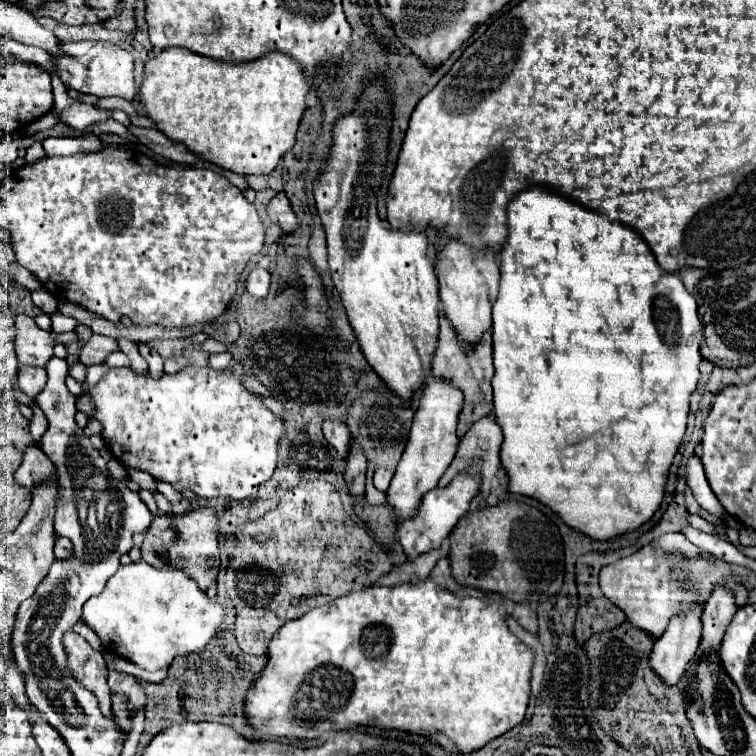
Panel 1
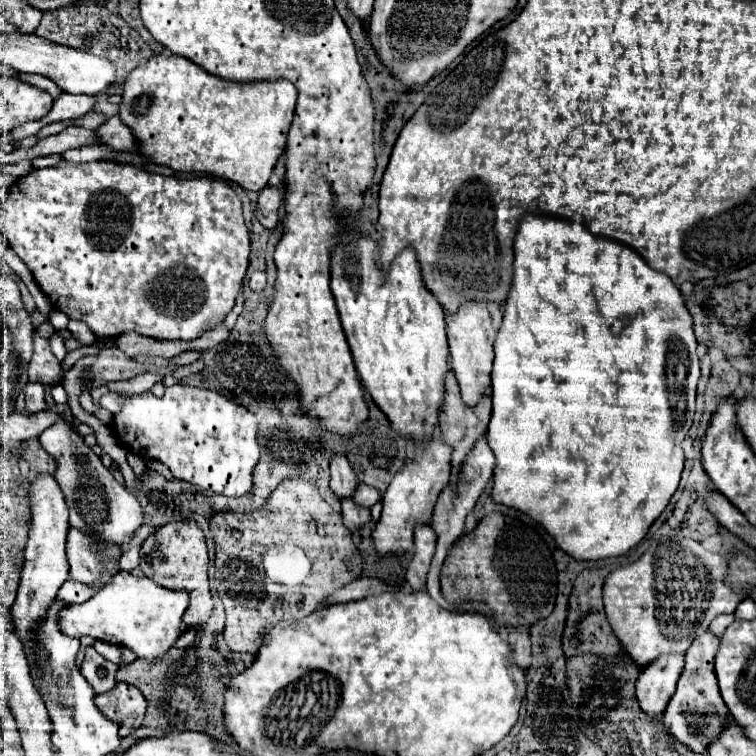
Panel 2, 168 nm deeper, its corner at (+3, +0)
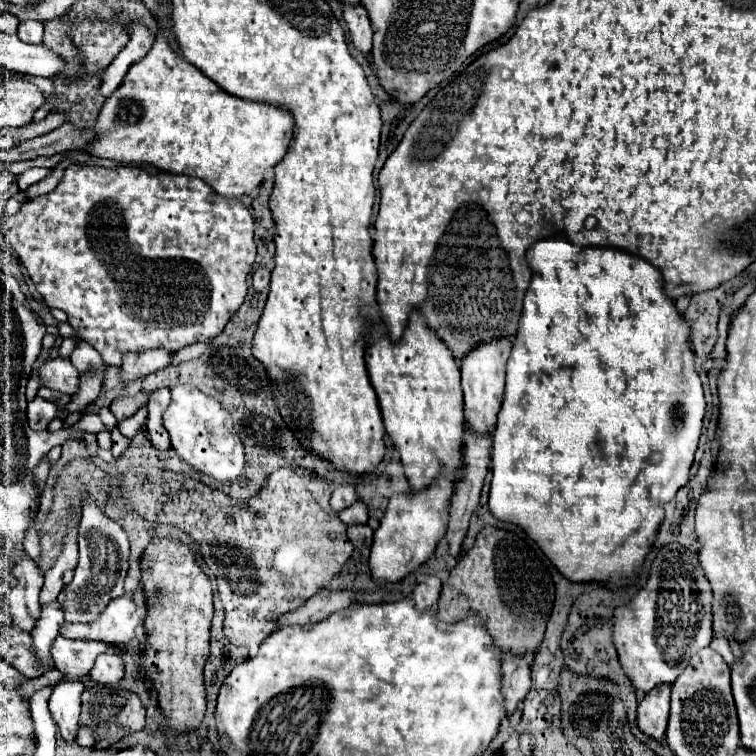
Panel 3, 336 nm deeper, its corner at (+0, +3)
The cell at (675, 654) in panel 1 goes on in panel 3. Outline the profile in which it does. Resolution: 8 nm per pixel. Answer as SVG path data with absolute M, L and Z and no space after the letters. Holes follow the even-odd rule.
M658 686L654 692L646 694L638 704L636 726L640 732L650 736L656 742L664 740L668 726L668 708L670 708L670 686Z

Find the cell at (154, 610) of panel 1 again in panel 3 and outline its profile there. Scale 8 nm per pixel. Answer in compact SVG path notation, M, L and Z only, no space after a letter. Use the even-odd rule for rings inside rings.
M124 594L118 600L110 600L94 624L64 624L60 634L74 640L96 640L108 646L120 646L134 638L136 628L136 604L128 594Z

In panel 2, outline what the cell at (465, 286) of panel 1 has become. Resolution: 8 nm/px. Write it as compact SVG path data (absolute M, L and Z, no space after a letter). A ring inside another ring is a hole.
M465 301L455 313L447 313L447 339L451 349L451 369L455 369L461 395L465 403L475 403L483 391L491 387L491 365L493 365L493 341L499 329L503 311L495 301Z

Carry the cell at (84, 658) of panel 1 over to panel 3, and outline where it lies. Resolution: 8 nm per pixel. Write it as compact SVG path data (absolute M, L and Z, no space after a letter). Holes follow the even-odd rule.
M112 650L98 656L98 660L90 672L90 678L100 684L116 684L122 680L122 676L124 676L122 658Z

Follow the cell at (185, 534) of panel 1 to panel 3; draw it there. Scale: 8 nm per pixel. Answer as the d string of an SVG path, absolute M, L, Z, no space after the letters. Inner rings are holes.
M154 538L142 554L142 578L140 586L146 598L146 644L142 656L138 658L138 676L150 682L150 688L158 694L158 706L166 716L168 728L176 734L186 734L196 730L204 718L206 710L206 690L204 690L204 664L210 656L210 622L212 622L212 582L196 564L188 546L176 540Z

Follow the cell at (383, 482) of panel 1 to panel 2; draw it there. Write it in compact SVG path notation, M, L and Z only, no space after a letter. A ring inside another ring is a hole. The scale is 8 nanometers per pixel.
M359 483L357 485L357 491L355 491L355 499L359 501L359 505L371 507L371 505L375 505L381 499L381 493L377 493L375 487L369 487L369 485Z

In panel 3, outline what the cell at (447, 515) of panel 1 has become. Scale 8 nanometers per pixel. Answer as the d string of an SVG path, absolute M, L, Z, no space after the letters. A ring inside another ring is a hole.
M434 574L426 576L426 582L418 584L414 588L414 594L412 594L412 598L416 602L416 608L418 610L434 608L436 602L438 602L438 596L440 596L440 588L442 588L442 582L438 580L438 576L434 576Z

